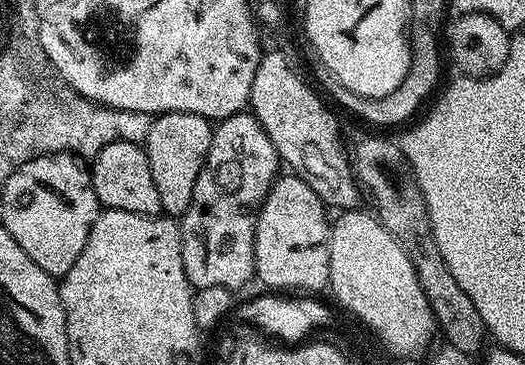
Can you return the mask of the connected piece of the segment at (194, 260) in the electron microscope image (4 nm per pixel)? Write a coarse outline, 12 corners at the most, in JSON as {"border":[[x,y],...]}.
{"border":[[243,112],[213,127],[180,218],[191,287],[255,277],[254,224],[279,177]]}

